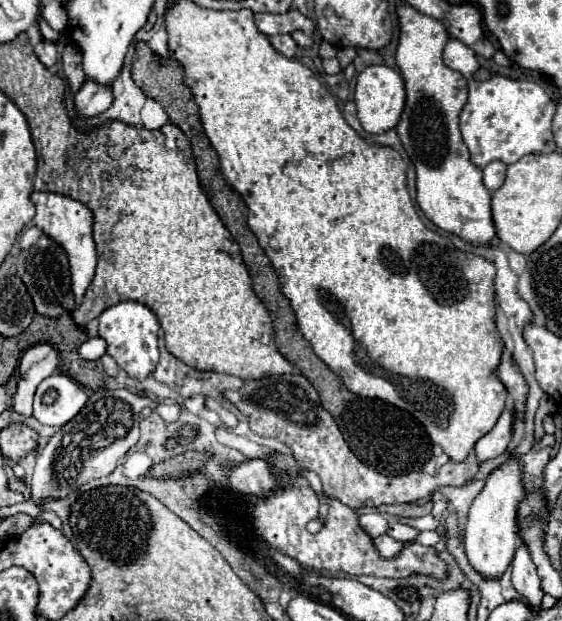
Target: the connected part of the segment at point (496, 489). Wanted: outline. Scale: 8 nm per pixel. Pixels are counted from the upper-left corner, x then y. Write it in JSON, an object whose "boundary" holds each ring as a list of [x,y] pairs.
{"boundary":[[[508,459],[486,479],[486,487],[474,499],[466,523],[464,549],[470,565],[476,573],[486,579],[500,579],[502,573],[512,563],[512,553],[516,553],[518,537],[516,537],[516,507],[524,497],[522,487],[522,471],[520,463]]]}

